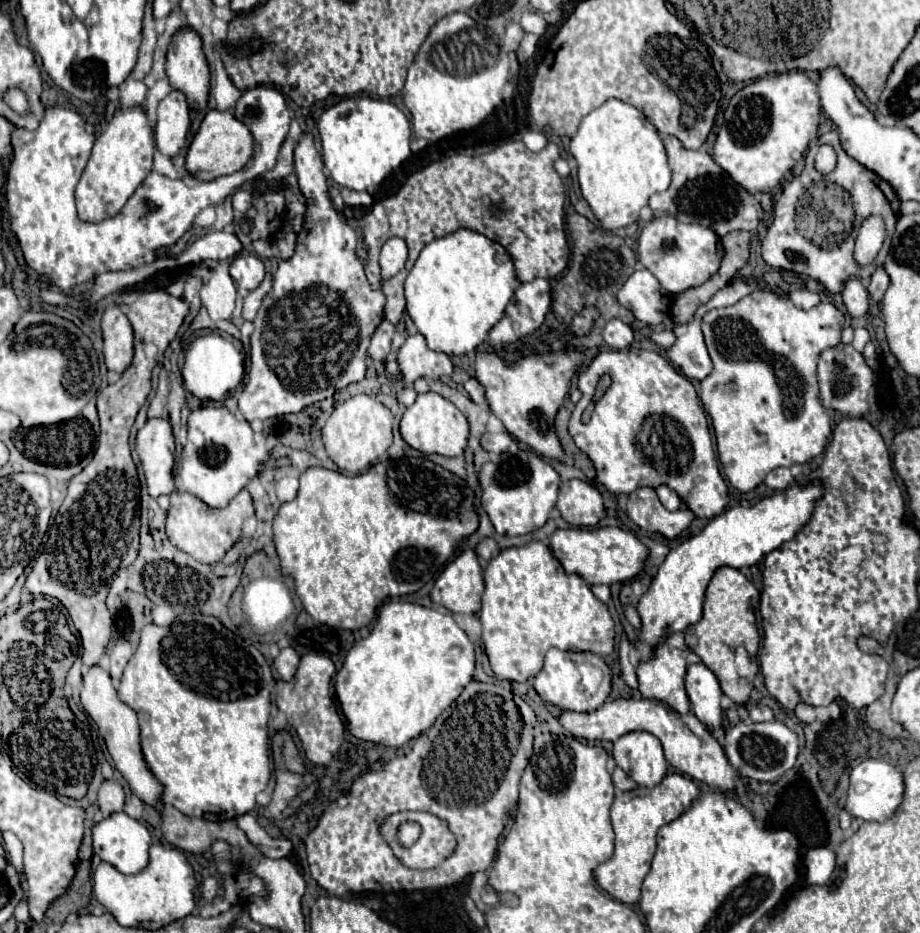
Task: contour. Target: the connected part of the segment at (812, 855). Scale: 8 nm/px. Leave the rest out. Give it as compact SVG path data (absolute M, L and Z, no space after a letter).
M815 847L805 853L805 869L807 869L807 883L823 885L831 877L835 869L835 853L827 847Z

